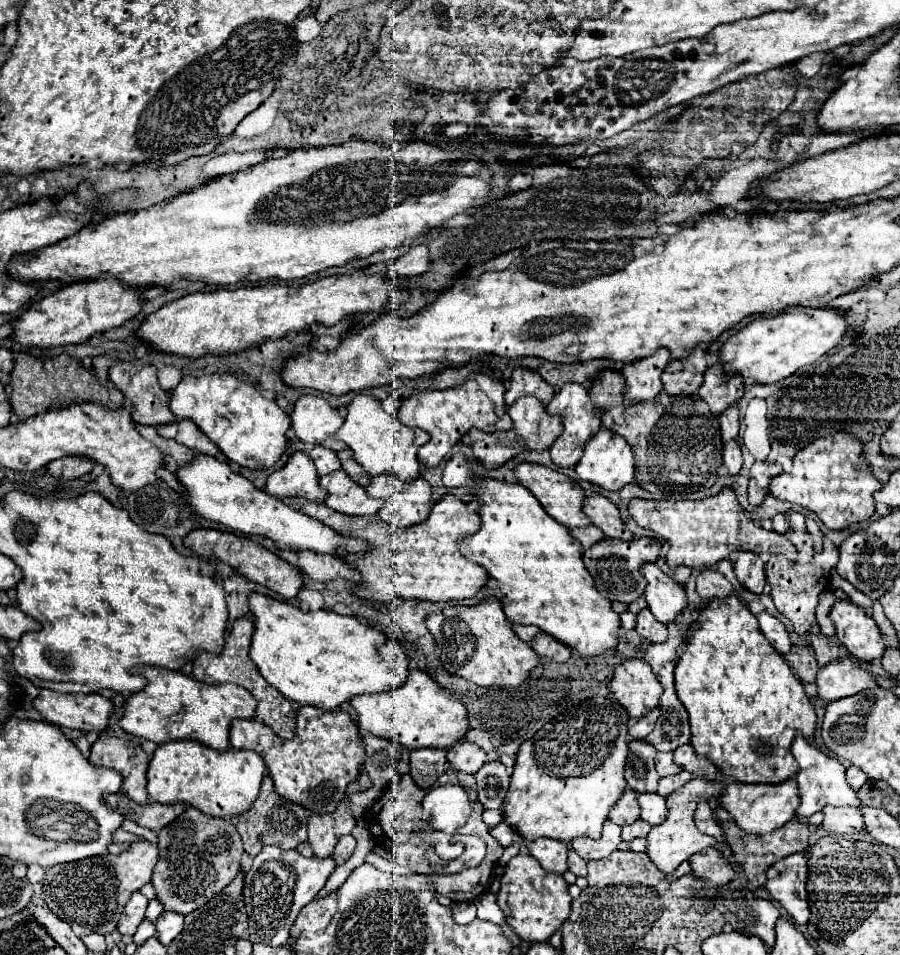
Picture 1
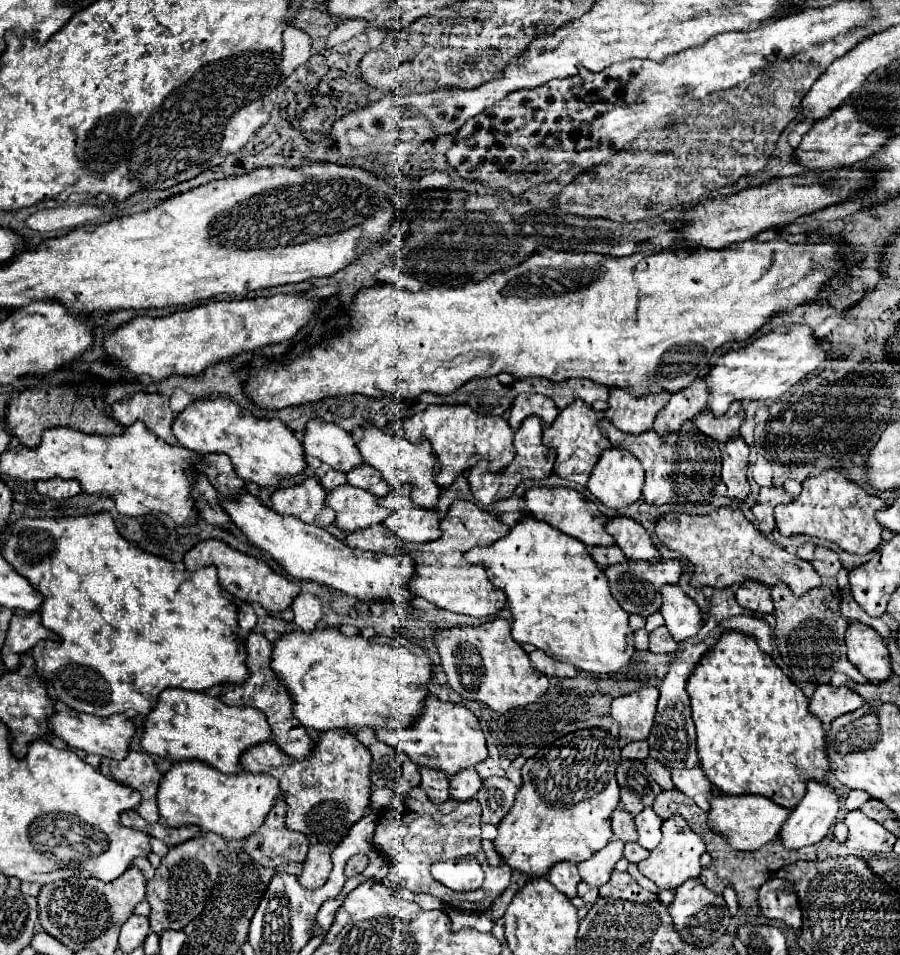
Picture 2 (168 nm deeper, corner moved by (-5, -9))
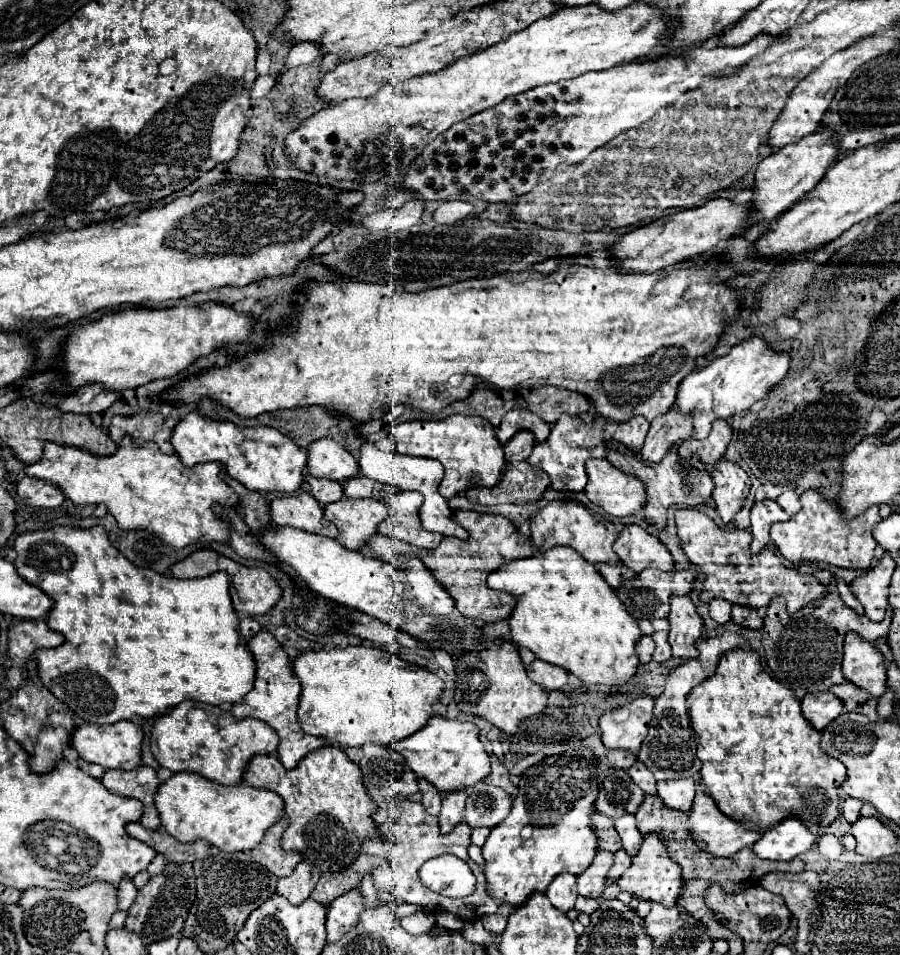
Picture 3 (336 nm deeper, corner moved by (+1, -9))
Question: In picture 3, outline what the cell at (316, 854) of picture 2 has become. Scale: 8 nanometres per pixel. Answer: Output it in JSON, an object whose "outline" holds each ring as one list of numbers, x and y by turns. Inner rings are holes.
{"outline":[[303,860,303,862,297,864,297,868,293,870,291,876,279,878,277,894,285,896,291,904,297,906,297,904,301,904,309,898,309,894,313,892,319,876,321,876,321,872,317,870,317,866]]}

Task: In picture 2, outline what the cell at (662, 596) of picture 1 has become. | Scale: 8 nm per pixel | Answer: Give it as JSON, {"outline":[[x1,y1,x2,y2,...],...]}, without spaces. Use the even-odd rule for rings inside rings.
{"outline":[[665,584,661,588,663,604,661,614,665,618,665,626,677,642,683,642,695,636,703,626,703,616,697,604,679,588,679,584]]}

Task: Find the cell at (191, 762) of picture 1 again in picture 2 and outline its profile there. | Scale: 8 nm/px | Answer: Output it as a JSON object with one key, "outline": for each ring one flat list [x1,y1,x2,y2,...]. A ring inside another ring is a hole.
{"outline":[[201,760,175,762,163,774,157,790,157,806,161,818,169,826,197,824,203,832,215,832,227,840,247,838,265,820,279,796,279,782,263,772,223,774]]}

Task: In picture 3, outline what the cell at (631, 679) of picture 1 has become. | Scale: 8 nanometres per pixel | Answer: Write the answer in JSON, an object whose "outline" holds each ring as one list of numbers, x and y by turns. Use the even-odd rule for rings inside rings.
{"outline":[[649,696,637,698,629,706,603,714,599,720,599,728,605,748,627,750,637,756,641,742,649,732,651,718,653,718,653,698]]}

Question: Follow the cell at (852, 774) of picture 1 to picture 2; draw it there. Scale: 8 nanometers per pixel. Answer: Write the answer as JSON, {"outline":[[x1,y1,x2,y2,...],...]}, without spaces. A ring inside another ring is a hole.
{"outline":[[851,790,851,792,847,794,847,798,845,798,845,808,847,808,847,810,855,810,855,808,859,808,867,798,869,798,869,796,867,796,865,792,861,792,861,790]]}

